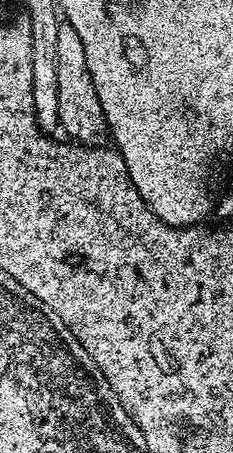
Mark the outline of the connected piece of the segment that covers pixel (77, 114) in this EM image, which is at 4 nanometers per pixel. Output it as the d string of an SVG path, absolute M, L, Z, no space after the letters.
M62 22L59 26L57 35L57 101L59 103L58 123L61 131L66 131L71 141L77 142L82 146L90 146L107 131L104 110L100 106L100 98L96 98L96 86L92 86L92 74L88 74L88 58L84 54L84 42L80 42L80 34L72 30L72 26L67 22Z

